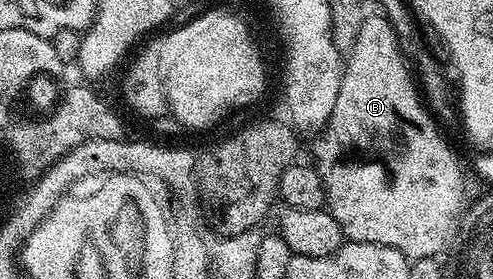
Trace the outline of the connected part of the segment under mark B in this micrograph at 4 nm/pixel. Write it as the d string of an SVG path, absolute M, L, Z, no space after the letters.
M369 16L363 22L355 44L345 57L336 104L330 121L321 129L321 136L322 140L314 144L314 152L319 156L316 169L325 188L324 204L347 241L380 246L400 242L407 256L427 256L438 248L434 246L430 250L430 218L452 218L446 212L446 200L464 200L462 194L456 194L452 188L461 186L461 182L452 178L460 157L450 149L451 141L443 135L422 103L415 77L385 16Z

